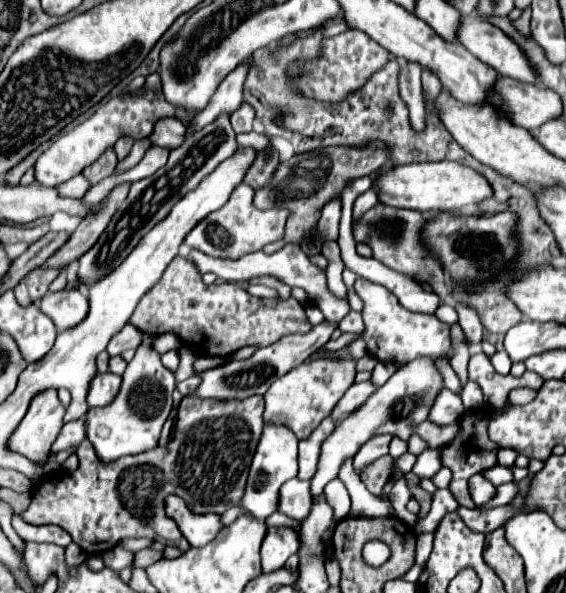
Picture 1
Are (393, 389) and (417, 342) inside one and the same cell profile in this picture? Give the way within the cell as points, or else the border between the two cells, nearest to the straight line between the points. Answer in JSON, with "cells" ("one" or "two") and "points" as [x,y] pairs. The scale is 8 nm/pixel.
{"cells":"two","points":[[403,365],[405,365],[405,363],[412,362],[412,360],[419,359],[419,357],[422,356],[438,358]]}

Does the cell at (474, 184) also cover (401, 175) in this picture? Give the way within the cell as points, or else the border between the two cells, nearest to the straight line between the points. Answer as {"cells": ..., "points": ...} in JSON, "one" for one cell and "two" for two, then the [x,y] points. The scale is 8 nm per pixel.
{"cells":"one","points":[[429,186]]}

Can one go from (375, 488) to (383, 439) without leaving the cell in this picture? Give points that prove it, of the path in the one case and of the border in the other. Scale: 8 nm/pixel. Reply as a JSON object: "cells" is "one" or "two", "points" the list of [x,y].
{"cells":"two","points":[[360,475],[360,472],[365,467],[368,467],[368,464],[388,455]]}

